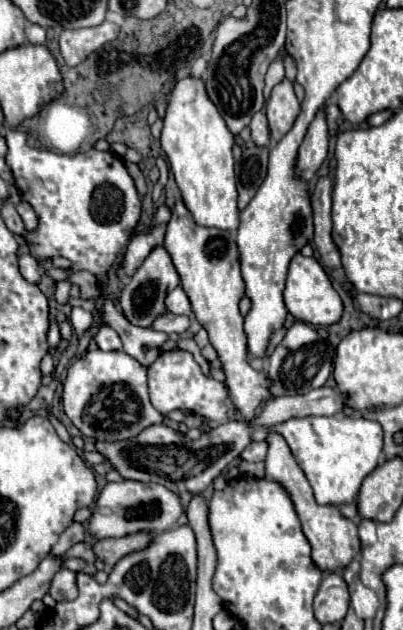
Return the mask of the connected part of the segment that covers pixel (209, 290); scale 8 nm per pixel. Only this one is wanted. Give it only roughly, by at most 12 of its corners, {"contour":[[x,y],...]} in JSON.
{"contour":[[175,202],[165,250],[245,420],[269,398],[247,364],[231,232]]}

